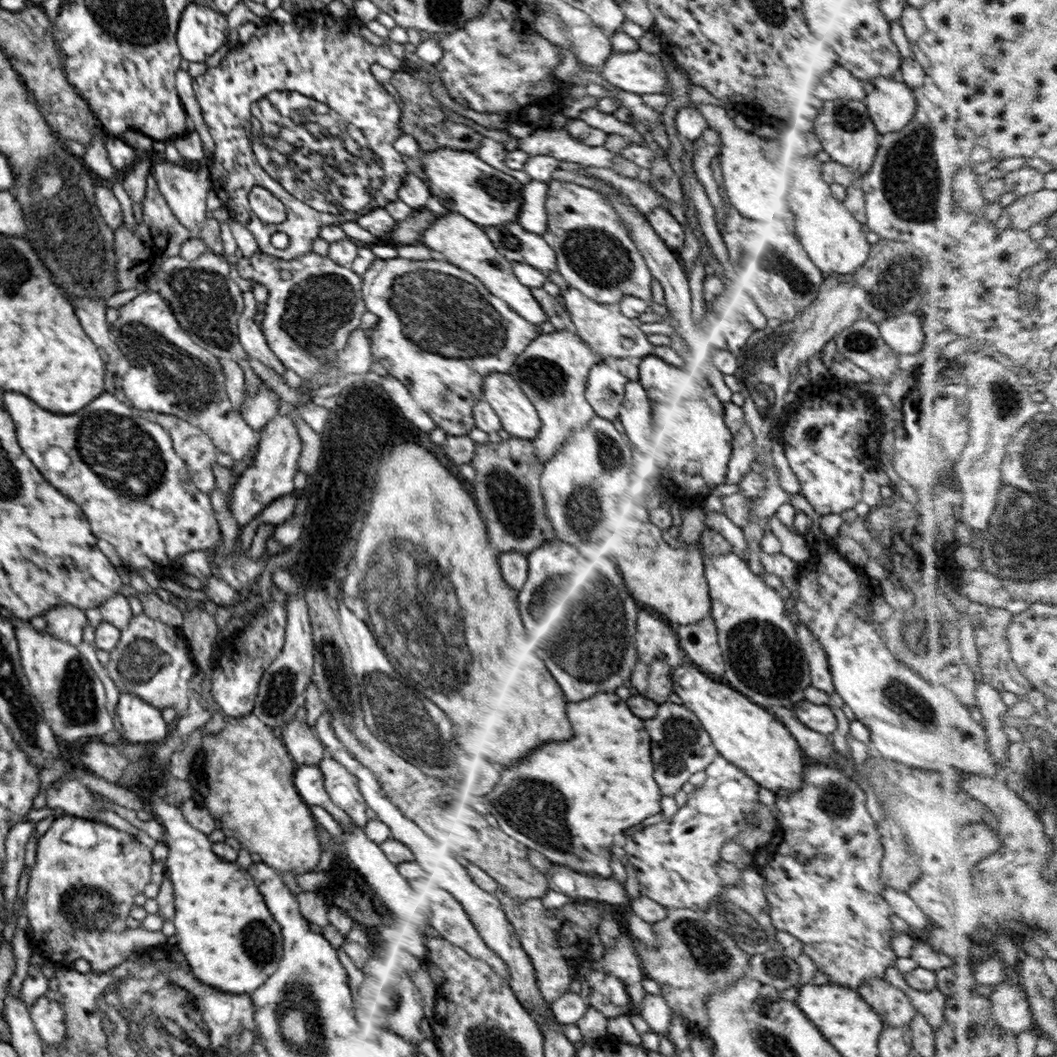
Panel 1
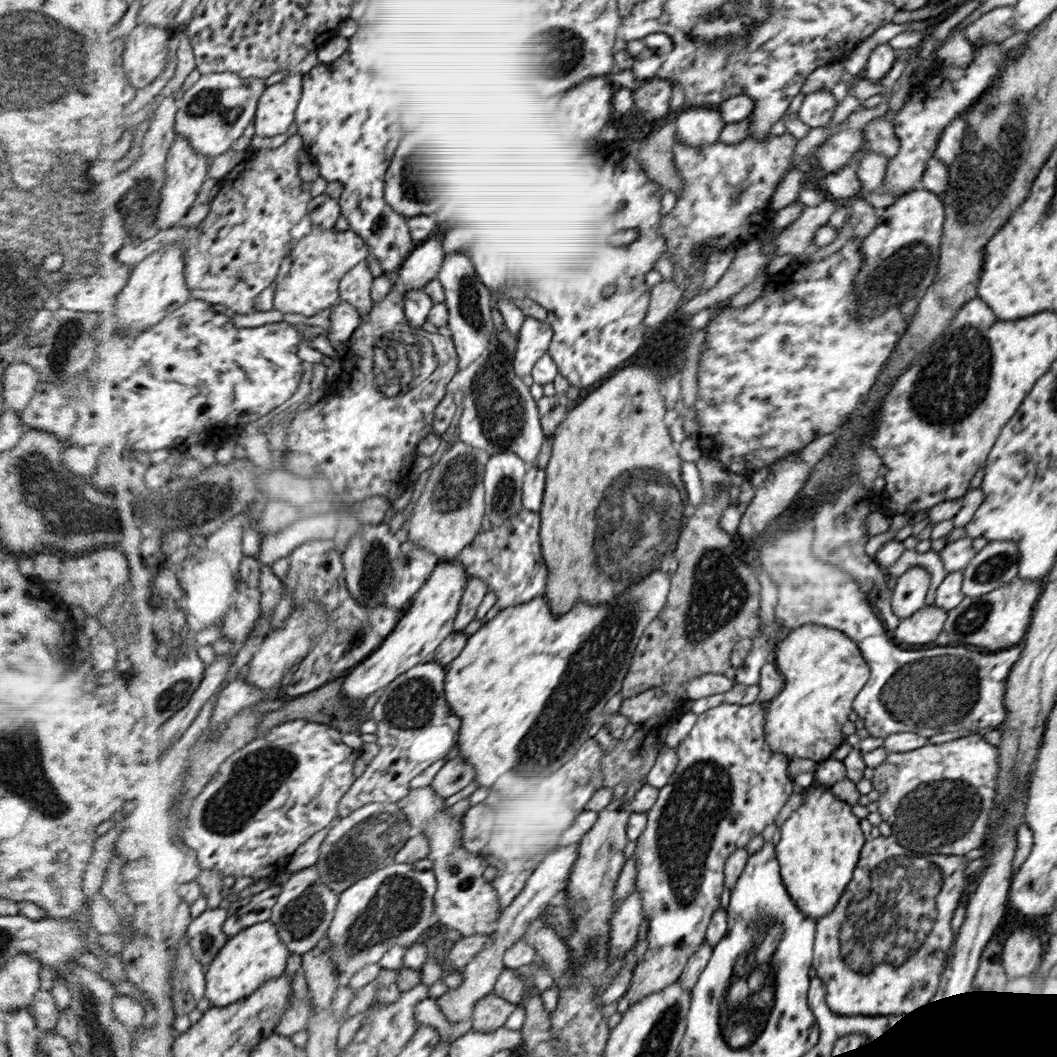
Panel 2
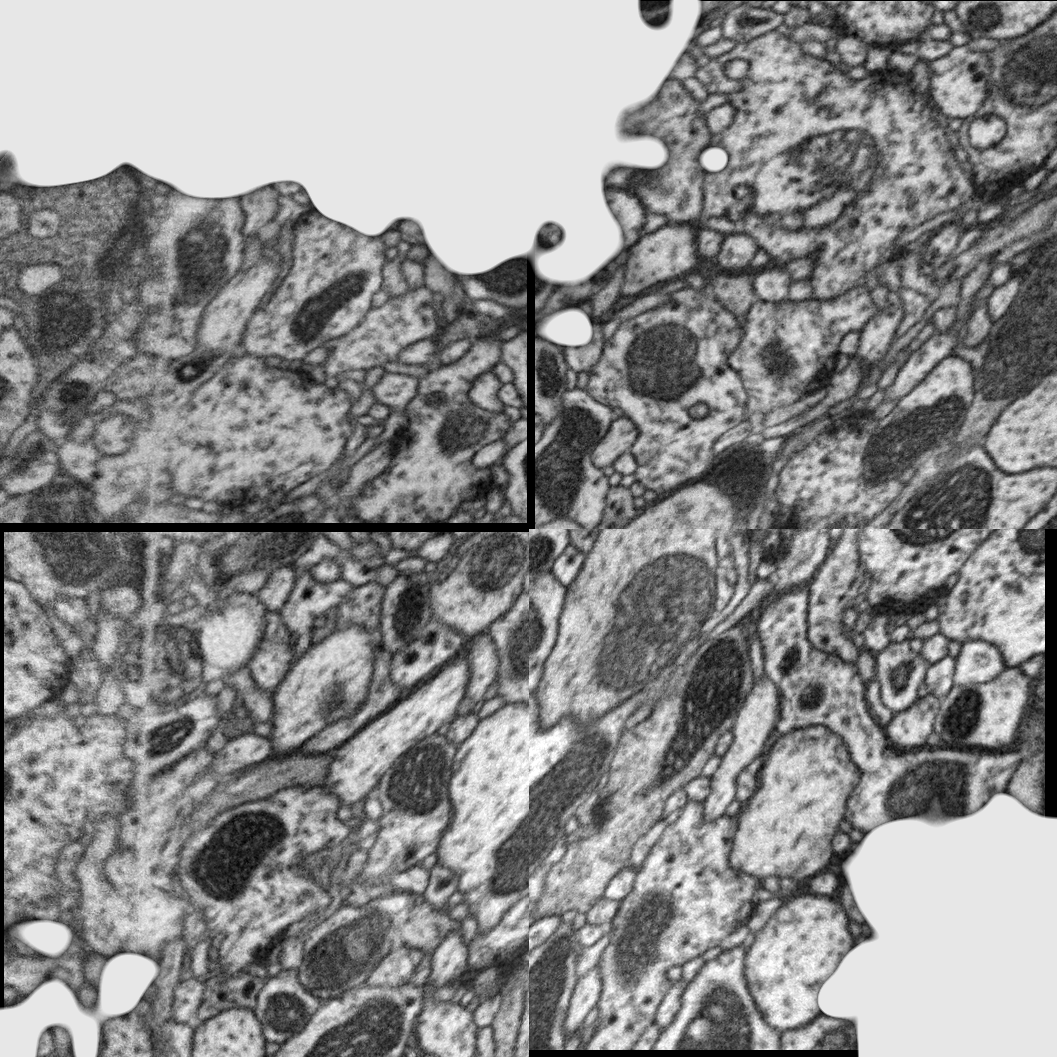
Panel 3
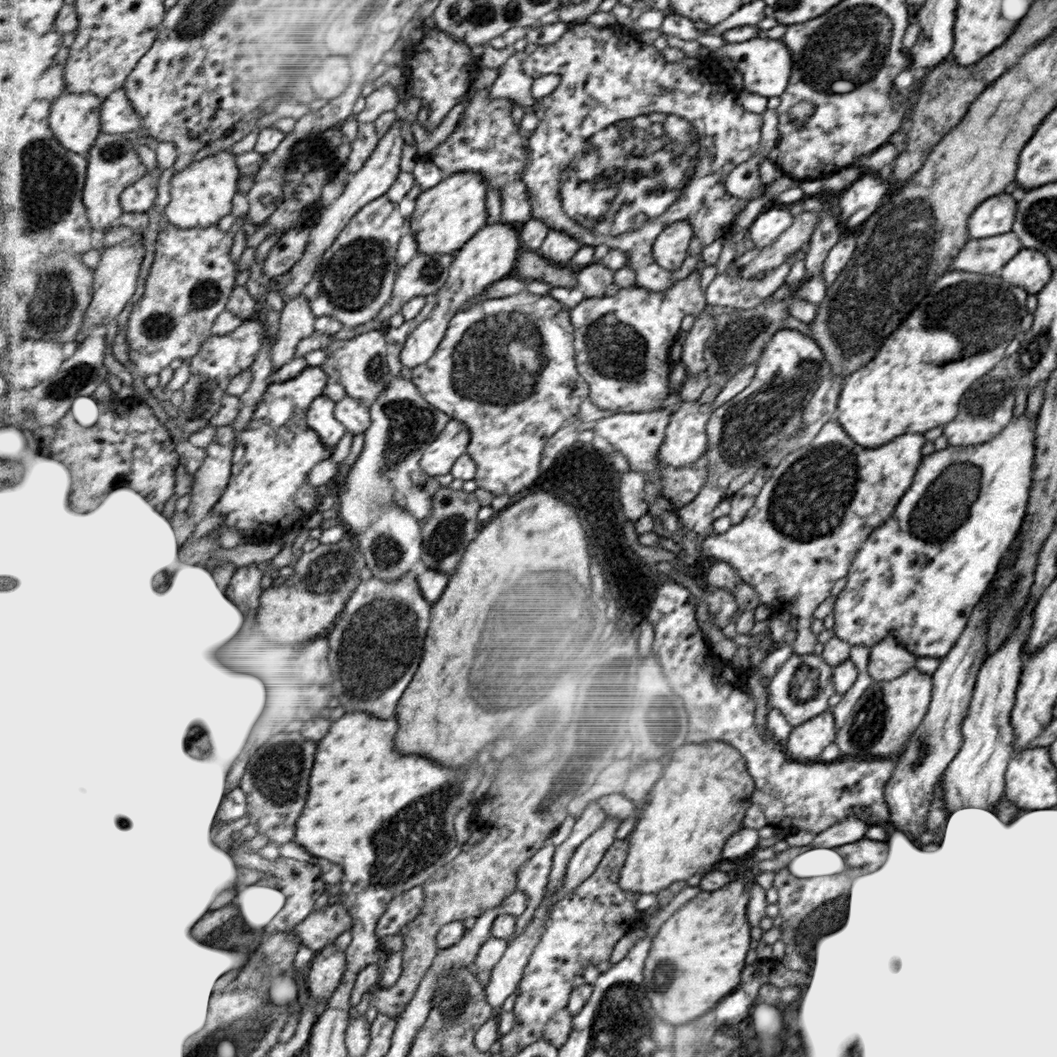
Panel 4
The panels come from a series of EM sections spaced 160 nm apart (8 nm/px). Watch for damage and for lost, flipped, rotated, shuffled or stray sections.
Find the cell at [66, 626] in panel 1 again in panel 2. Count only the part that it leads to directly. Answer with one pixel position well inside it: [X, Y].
[994, 565]

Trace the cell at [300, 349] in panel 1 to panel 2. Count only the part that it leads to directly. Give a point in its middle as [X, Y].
[721, 206]

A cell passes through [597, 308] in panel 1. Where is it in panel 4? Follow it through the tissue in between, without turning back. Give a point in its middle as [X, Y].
[359, 368]

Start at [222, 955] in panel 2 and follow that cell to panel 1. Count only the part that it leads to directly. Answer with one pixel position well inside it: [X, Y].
[851, 1026]

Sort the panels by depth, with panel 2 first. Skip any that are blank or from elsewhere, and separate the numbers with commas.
2, 3, 4, 1

